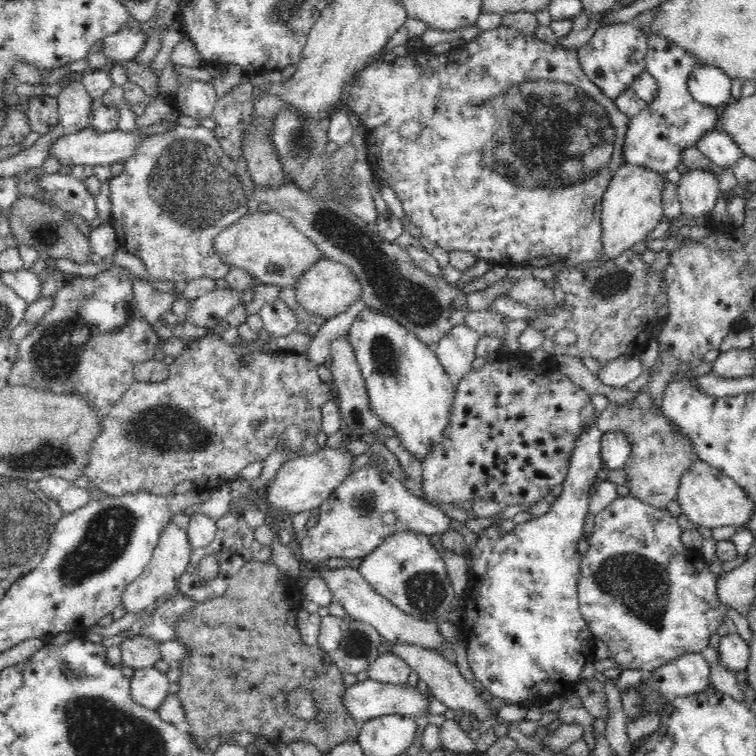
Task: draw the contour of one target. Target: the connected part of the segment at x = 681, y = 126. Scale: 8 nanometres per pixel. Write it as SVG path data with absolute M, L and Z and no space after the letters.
M652 34L647 38L645 70L657 81L658 93L642 112L631 117L625 136L626 163L646 166L661 173L677 170L686 148L692 148L709 132L721 130L720 108L702 104L690 93L689 80L694 70L706 66L690 50L670 41L669 37Z

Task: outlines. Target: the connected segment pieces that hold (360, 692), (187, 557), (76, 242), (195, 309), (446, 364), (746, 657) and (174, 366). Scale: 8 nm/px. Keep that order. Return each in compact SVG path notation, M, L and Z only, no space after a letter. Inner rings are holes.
M370 678L365 681L357 681L349 686L345 692L344 703L345 707L349 709L350 716L360 721L386 715L410 716L417 719L422 714L430 714L430 695L420 694L416 686L386 684Z
M170 522L161 533L158 545L153 552L151 562L146 566L144 573L134 582L130 583L122 595L123 608L126 612L140 612L150 604L154 604L160 596L177 593L179 581L186 573L194 550L190 545L188 530L180 528L178 524Z
M22 197L12 207L9 216L11 236L19 243L35 248L44 257L68 258L78 264L90 261L91 240L70 219L68 214L55 211L34 197Z
M232 288L216 289L190 301L189 316L186 321L194 326L214 329L225 320L232 308L241 304L242 292Z
M463 322L440 339L434 351L448 374L460 380L474 370L472 364L478 358L477 346L480 337Z
M730 632L723 636L717 649L718 663L722 663L722 666L726 667L726 670L730 671L732 675L735 672L748 670L751 650L737 632Z
M206 334L202 338L190 341L182 354L170 362L169 377L165 381L142 382L135 380L122 395L122 398L114 404L110 414L106 416L106 432L102 432L102 436L98 438L98 448L94 448L94 456L90 456L90 468L85 470L85 476L91 483L95 494L125 496L136 494L136 492L146 492L152 495L171 496L172 488L186 480L197 489L210 492L211 489L219 486L222 482L229 482L239 476L242 468L246 468L248 464L264 461L279 446L280 436L282 436L287 426L296 424L305 433L305 436L313 435L316 437L322 428L320 419L322 406L335 397L333 386L320 379L318 365L314 364L307 355L299 355L298 353L278 353L278 358L276 358L276 354L272 358L270 353L262 353L248 348L246 356L252 358L252 362L248 366L242 362L242 356L236 354L236 348L232 344L223 342L217 334ZM258 355L260 355L260 370L246 370L246 368L252 366L252 362L256 362Z

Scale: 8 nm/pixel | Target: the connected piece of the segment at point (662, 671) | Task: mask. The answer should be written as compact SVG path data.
M700 652L682 655L647 676L656 681L657 688L664 692L665 700L671 703L676 696L696 694L712 686L710 673L710 663Z

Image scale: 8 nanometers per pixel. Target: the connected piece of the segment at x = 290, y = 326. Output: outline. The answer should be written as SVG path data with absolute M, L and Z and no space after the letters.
M282 299L265 303L259 310L266 330L273 338L288 336L296 330L298 320Z

